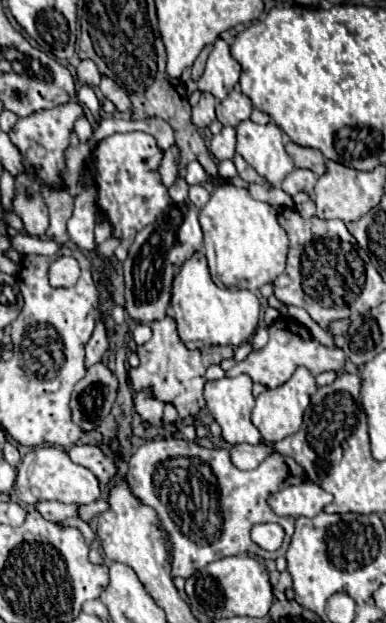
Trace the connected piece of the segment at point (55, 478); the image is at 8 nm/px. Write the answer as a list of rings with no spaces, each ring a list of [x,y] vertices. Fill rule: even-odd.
[[[44,446],[30,450],[18,464],[16,474],[16,494],[22,502],[34,506],[42,500],[58,500],[64,504],[92,504],[100,498],[98,478],[84,466],[70,460],[70,456],[56,446]]]

